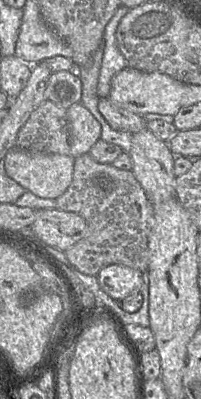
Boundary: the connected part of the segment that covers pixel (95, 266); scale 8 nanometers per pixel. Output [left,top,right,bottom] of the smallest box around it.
[55,153,153,276]

